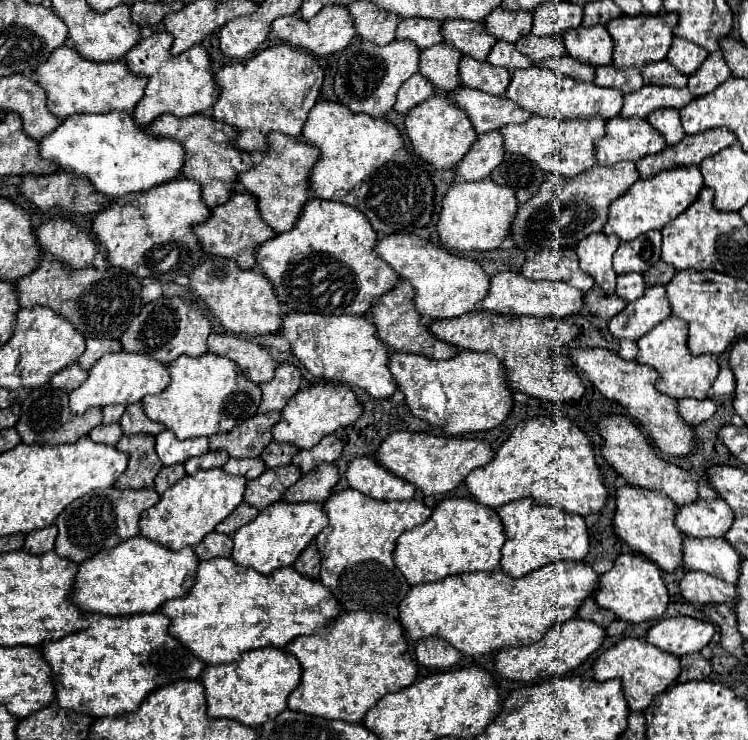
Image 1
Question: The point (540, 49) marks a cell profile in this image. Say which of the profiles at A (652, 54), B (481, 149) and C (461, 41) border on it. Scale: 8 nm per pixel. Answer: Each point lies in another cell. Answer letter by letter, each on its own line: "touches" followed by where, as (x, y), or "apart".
A: apart
B: apart
C: apart

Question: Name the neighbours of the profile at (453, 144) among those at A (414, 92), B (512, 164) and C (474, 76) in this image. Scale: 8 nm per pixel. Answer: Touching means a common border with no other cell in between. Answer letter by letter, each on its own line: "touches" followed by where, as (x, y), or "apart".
A: touches (422, 102)
B: apart
C: apart

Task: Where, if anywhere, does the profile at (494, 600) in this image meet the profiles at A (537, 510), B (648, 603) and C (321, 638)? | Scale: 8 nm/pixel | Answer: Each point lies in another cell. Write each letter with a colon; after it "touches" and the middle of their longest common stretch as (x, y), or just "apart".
A: touches (538, 568)
B: touches (598, 585)
C: touches (403, 628)

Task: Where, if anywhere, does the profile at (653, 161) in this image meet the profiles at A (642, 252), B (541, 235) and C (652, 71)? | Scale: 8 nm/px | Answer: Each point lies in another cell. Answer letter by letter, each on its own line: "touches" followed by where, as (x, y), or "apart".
A: apart
B: touches (637, 170)
C: apart

